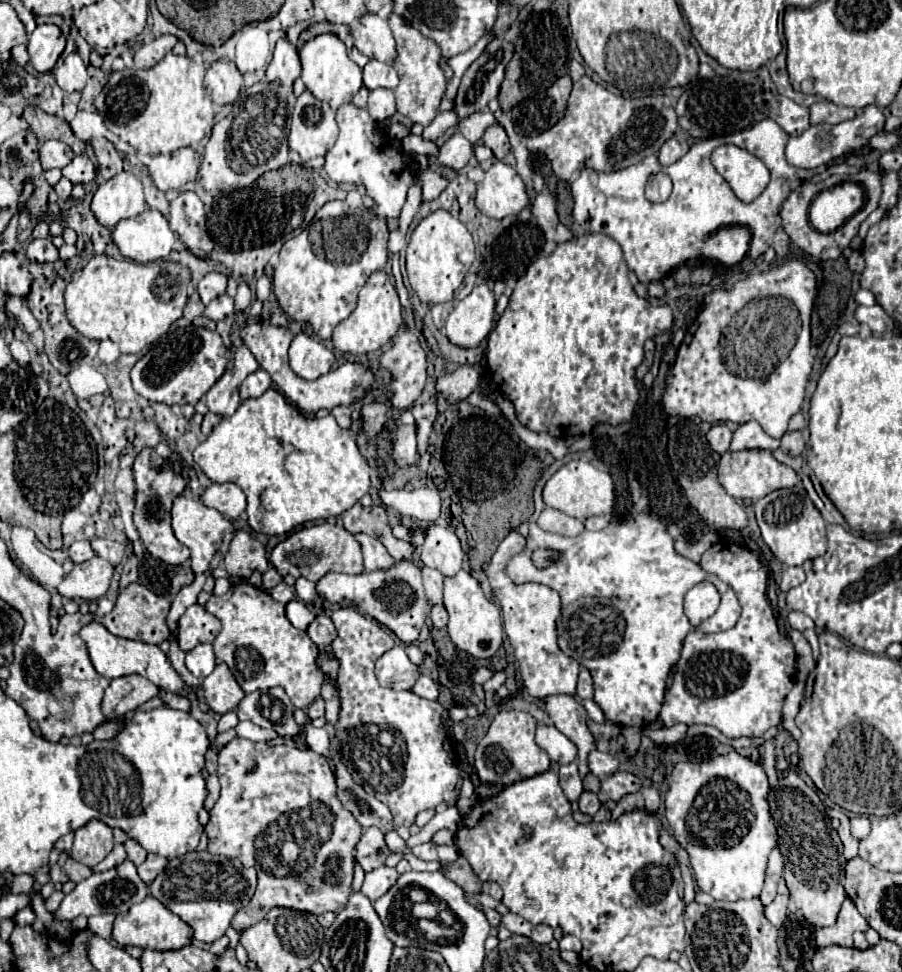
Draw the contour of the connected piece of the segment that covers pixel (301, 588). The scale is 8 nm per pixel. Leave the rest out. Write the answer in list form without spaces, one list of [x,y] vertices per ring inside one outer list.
[[[298,578],[296,580],[296,596],[300,600],[304,600],[304,602],[314,602],[314,600],[320,598],[318,592],[316,592],[316,584],[306,580],[306,578]]]

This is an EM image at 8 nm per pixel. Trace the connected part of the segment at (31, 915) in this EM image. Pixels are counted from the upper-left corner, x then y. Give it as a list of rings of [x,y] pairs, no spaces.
[[[26,906],[26,908],[22,908],[22,910],[18,910],[12,918],[10,918],[16,926],[26,926],[26,924],[34,924],[34,920],[36,920],[36,912],[32,910],[32,906]]]

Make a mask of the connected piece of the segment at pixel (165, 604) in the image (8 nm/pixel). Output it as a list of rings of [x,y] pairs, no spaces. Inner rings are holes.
[[[130,584],[126,590],[120,592],[114,610],[102,618],[102,624],[114,636],[120,636],[120,638],[142,640],[146,644],[162,644],[170,636],[170,630],[166,626],[168,610],[170,610],[170,602],[164,596],[156,596],[142,584]]]

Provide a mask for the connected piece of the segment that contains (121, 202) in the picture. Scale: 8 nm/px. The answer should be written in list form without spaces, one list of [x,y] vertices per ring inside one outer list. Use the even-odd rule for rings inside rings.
[[[132,172],[116,174],[102,182],[92,198],[92,212],[102,226],[110,230],[122,218],[134,218],[146,210],[142,182]]]

